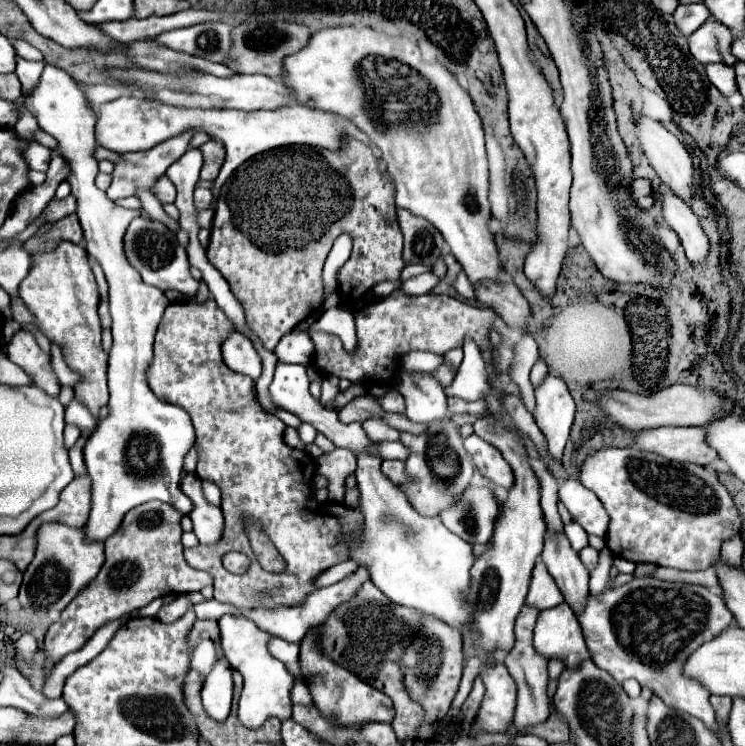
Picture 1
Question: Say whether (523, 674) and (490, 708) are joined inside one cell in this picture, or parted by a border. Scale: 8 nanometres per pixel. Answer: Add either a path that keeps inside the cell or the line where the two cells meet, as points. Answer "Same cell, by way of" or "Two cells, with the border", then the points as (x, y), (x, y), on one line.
Two cells, with the border (501, 660), (505, 664), (505, 667), (507, 667), (507, 671), (509, 671), (511, 677), (513, 677), (513, 679), (515, 680), (518, 689), (513, 724)

